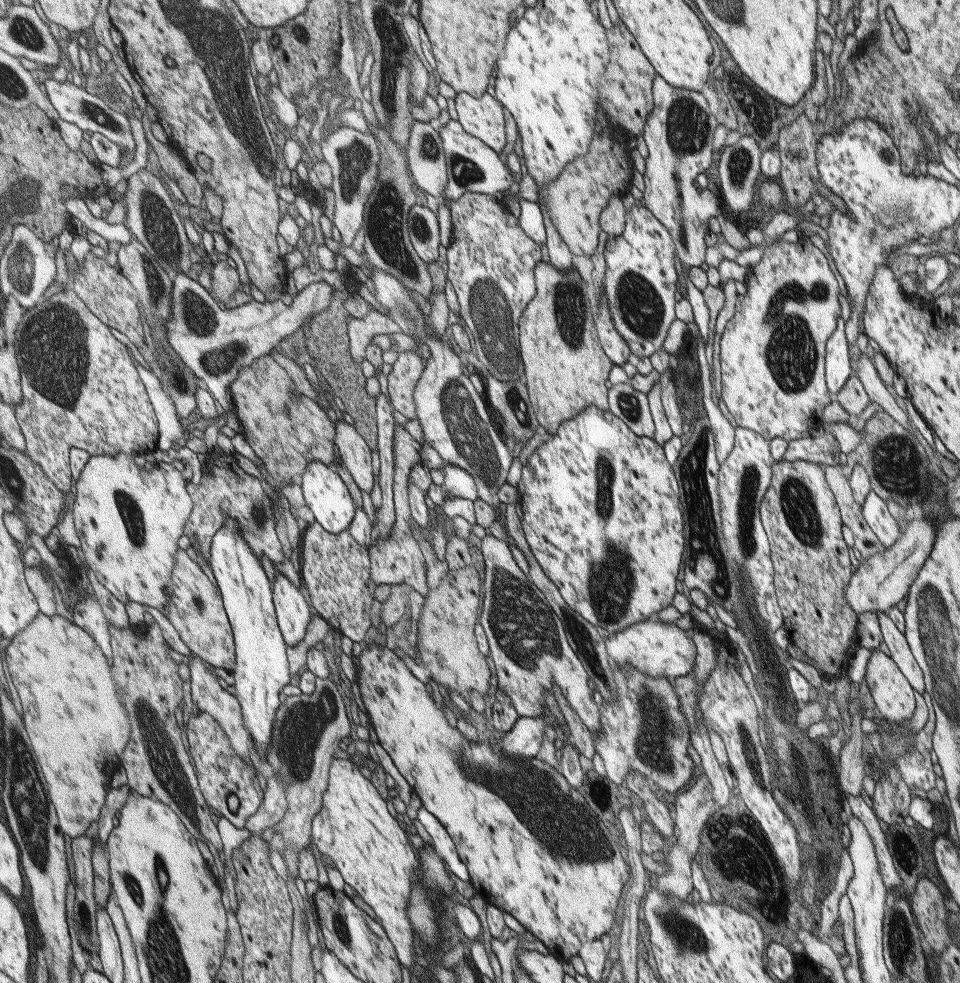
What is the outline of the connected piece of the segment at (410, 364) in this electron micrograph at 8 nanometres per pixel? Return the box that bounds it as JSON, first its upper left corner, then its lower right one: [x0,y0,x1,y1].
[386,350,426,420]

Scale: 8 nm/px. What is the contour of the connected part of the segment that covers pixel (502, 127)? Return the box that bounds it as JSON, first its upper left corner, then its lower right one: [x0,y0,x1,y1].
[454,92,508,154]

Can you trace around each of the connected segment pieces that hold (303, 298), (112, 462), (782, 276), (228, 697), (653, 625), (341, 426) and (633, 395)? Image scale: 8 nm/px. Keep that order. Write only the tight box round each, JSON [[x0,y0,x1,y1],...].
[[164,272,335,410],[72,453,193,618],[719,236,839,441],[189,654,254,765],[604,619,695,678],[337,421,375,493],[608,383,654,438]]

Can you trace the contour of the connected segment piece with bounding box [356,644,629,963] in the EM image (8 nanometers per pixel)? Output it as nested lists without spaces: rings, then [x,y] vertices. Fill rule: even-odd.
[[[371,644],[371,646],[363,649],[363,653],[359,656],[358,661],[360,666],[356,681],[359,683],[361,697],[366,706],[367,714],[372,720],[373,728],[379,734],[381,744],[393,756],[394,763],[398,766],[401,774],[408,780],[413,790],[420,796],[424,807],[430,810],[445,825],[445,828],[454,838],[461,860],[469,867],[472,878],[471,884],[485,902],[498,906],[502,911],[512,914],[529,932],[545,944],[550,954],[553,955],[554,960],[560,960],[562,963],[569,963],[569,958],[578,953],[582,942],[597,940],[605,932],[609,932],[611,926],[613,926],[613,916],[615,916],[615,908],[617,908],[617,900],[619,900],[621,888],[623,888],[623,884],[629,878],[629,866],[623,862],[623,858],[619,854],[619,848],[613,842],[613,838],[609,836],[609,832],[603,826],[603,822],[593,816],[593,812],[585,804],[583,796],[569,786],[561,771],[554,766],[549,766],[547,762],[543,762],[543,760],[537,757],[527,757],[527,760],[513,760],[511,762],[511,760],[507,760],[507,756],[501,750],[496,752],[493,748],[469,741],[469,738],[465,738],[454,724],[449,723],[444,710],[429,708],[429,702],[435,703],[435,700],[433,700],[433,690],[430,689],[427,683],[421,682],[421,678],[417,678],[409,670],[409,666],[391,648],[385,648],[385,646],[379,646],[379,644]]]

